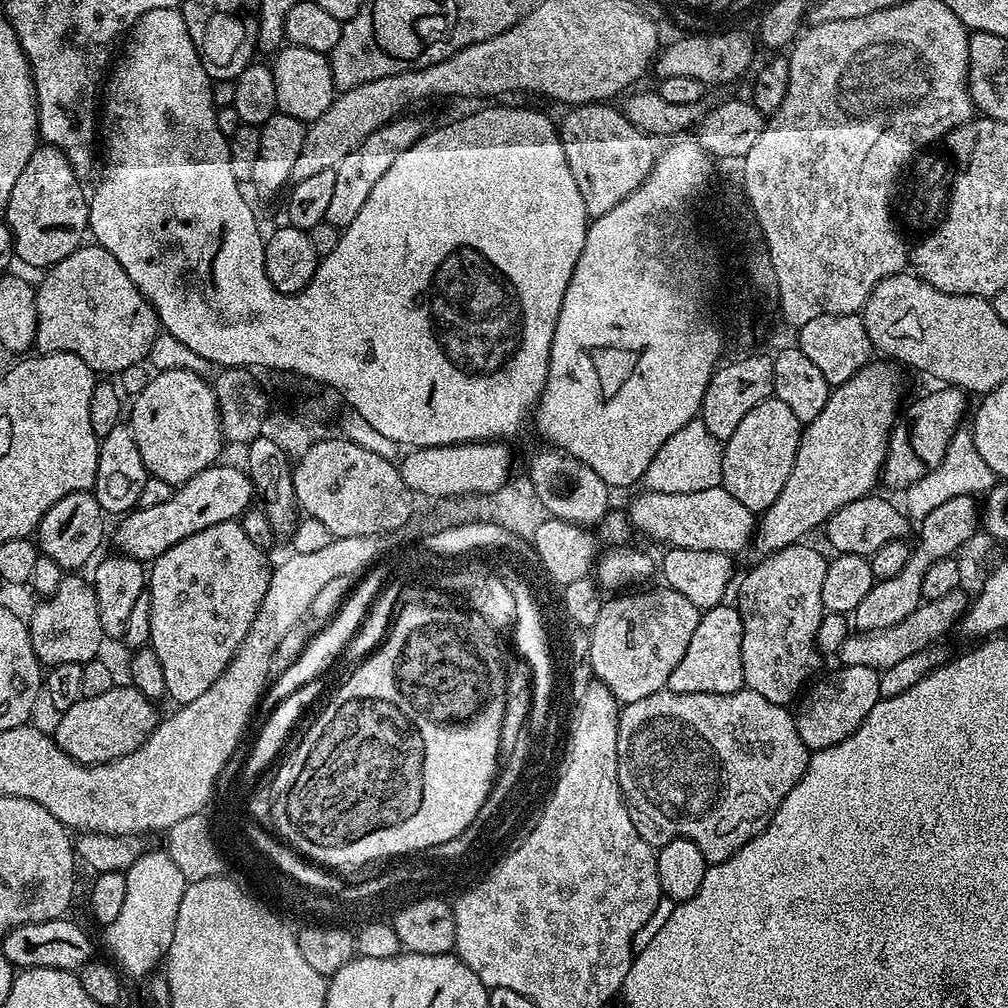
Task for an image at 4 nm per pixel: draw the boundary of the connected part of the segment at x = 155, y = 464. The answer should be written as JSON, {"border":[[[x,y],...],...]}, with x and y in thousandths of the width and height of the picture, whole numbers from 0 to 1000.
{"border":[[[165,367],[155,369],[148,376],[147,382],[130,398],[131,417],[129,424],[131,434],[141,450],[141,458],[148,472],[161,474],[173,482],[184,480],[192,470],[209,464],[219,455],[218,447],[224,443],[222,426],[218,423],[218,401],[214,397],[214,386],[203,374],[188,367]]]}

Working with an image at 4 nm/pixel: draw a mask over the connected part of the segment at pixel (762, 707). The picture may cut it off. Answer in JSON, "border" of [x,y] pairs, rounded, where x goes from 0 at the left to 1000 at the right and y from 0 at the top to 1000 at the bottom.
{"border":[[[737,682],[732,687],[724,688],[677,688],[656,685],[645,688],[645,692],[633,692],[633,696],[625,696],[615,703],[613,716],[613,780],[619,789],[619,798],[623,801],[625,815],[629,815],[629,823],[640,835],[654,839],[666,833],[684,833],[696,843],[698,852],[703,858],[714,857],[720,851],[727,849],[736,838],[748,832],[764,815],[764,812],[772,804],[772,800],[788,784],[788,780],[796,772],[802,759],[803,742],[792,728],[789,709],[777,698],[769,698],[756,688],[746,687]]]}

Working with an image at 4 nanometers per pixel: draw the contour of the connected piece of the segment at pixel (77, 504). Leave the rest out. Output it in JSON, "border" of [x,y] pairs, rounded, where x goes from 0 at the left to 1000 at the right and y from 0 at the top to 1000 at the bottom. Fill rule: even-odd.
{"border":[[[90,488],[65,490],[40,516],[40,523],[34,529],[35,539],[43,551],[49,552],[63,565],[79,565],[79,563],[94,550],[103,536],[105,509]]]}

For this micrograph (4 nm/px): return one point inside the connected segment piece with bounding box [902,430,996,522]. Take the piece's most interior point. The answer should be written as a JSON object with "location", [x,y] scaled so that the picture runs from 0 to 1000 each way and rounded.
{"location":[954,468]}

